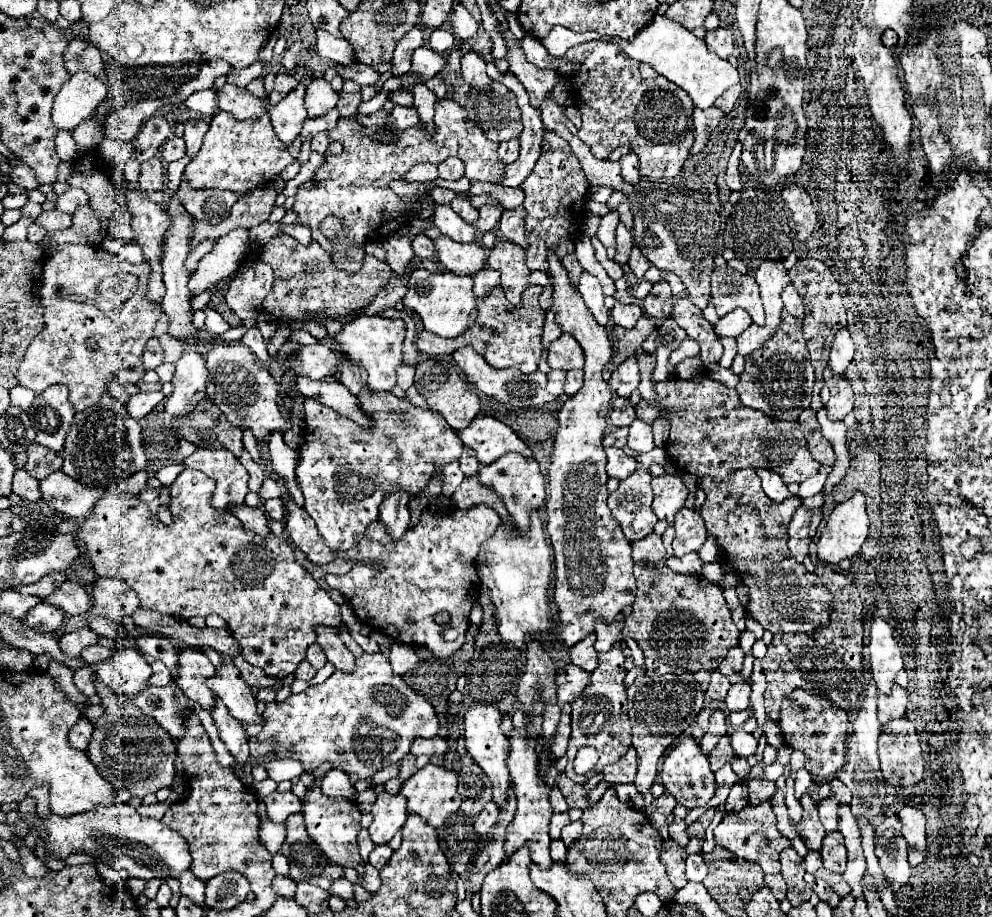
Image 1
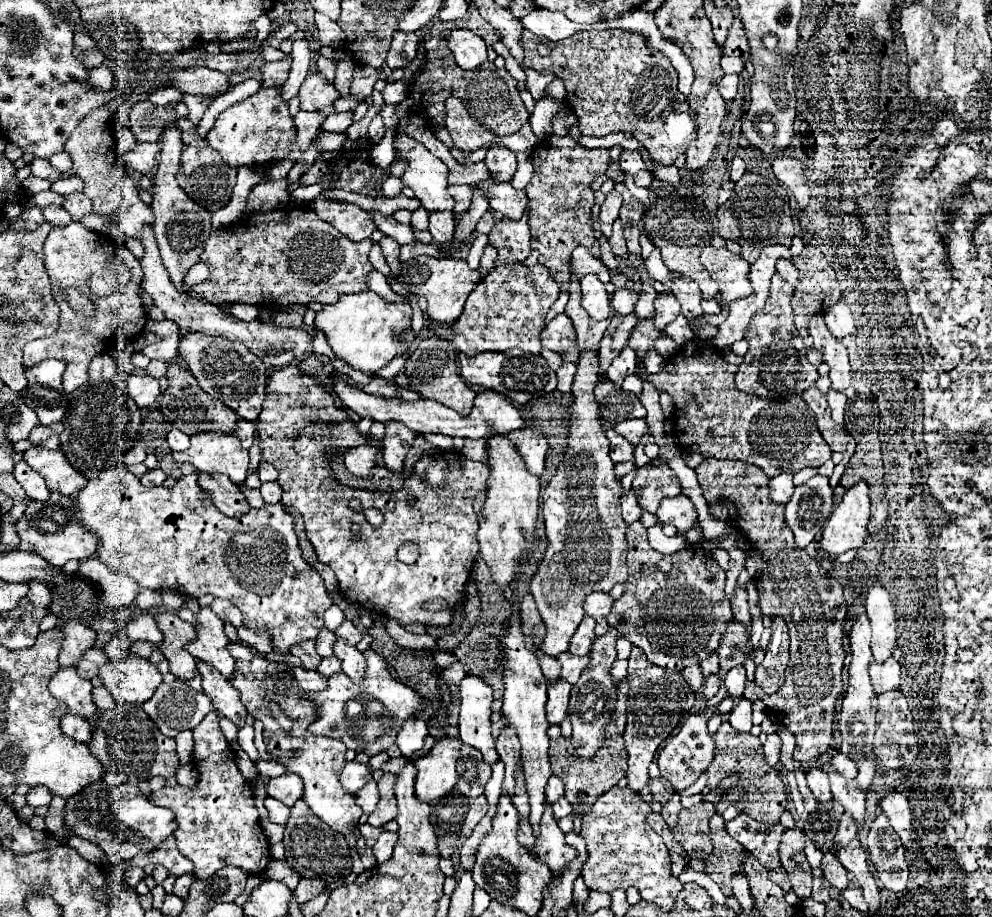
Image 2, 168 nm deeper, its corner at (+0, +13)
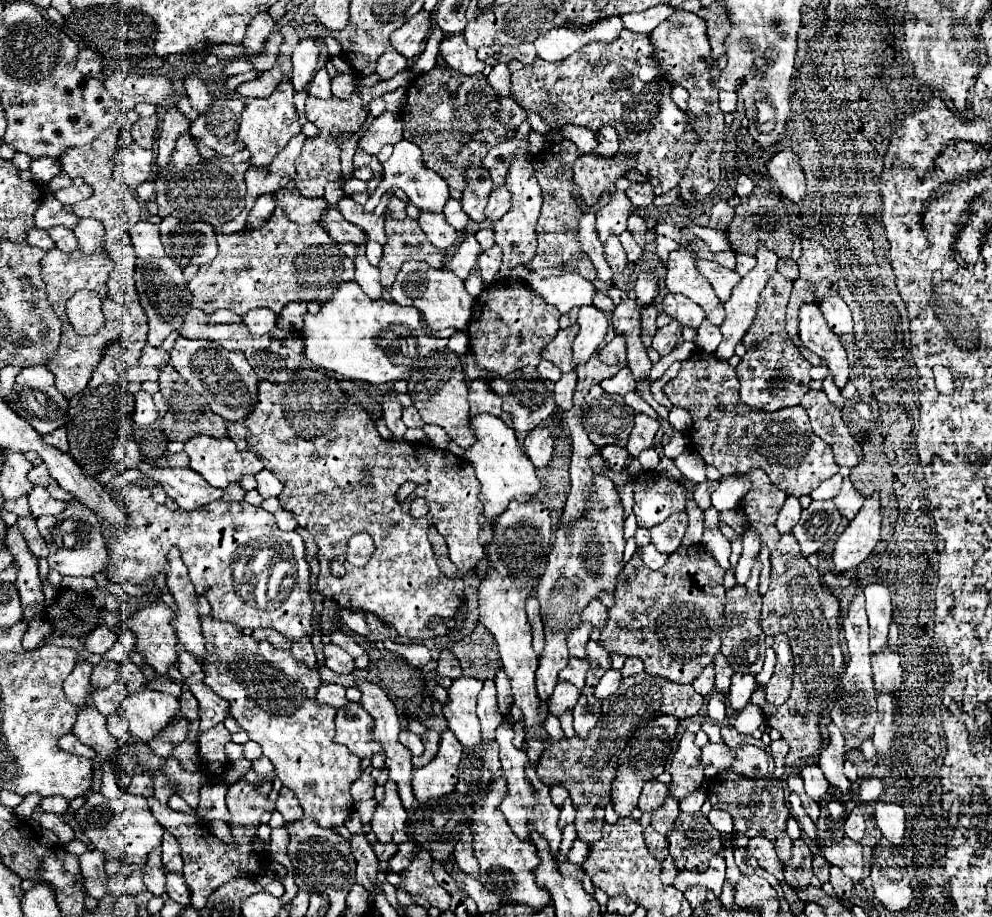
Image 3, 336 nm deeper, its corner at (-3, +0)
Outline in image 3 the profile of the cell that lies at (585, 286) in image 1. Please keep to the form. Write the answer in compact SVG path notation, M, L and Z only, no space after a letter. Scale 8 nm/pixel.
M583 306L579 310L577 324L579 324L579 332L573 342L573 362L575 364L587 360L601 346L603 338L607 336L609 318L605 316L603 310L595 306Z

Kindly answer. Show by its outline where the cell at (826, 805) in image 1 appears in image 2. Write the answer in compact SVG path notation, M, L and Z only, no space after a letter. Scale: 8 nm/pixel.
M810 767L810 769L806 771L806 781L808 781L810 791L814 793L814 797L816 797L820 803L828 803L828 801L832 799L828 775L826 775L820 767Z

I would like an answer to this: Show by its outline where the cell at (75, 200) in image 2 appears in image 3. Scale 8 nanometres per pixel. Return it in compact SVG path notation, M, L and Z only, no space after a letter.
M81 218L77 222L77 226L73 228L77 240L79 240L79 248L83 252L103 252L103 224L97 222L95 218Z

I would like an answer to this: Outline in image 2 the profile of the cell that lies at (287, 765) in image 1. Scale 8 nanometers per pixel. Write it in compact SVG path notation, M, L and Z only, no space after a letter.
M176 679L174 683L170 683L170 685L166 685L166 683L162 683L158 689L156 689L156 693L152 695L152 699L148 699L144 705L142 705L142 709L148 713L148 717L156 723L156 727L164 733L164 735L168 735L168 737L176 737L180 731L184 731L184 729L194 729L206 715L208 715L208 711L216 711L220 717L220 724L223 728L222 732L226 735L226 739L230 741L230 743L236 743L236 733L238 733L238 729L236 726L224 715L222 715L218 710L212 707L212 703L210 703L210 699L204 695L204 693L198 693L198 691L194 691L186 681L182 681L182 679Z

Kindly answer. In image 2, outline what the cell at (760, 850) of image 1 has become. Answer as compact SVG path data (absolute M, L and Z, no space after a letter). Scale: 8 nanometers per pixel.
M738 815L736 819L726 823L726 829L748 853L758 857L764 867L780 867L778 845L784 833L782 825L764 825L748 815Z

